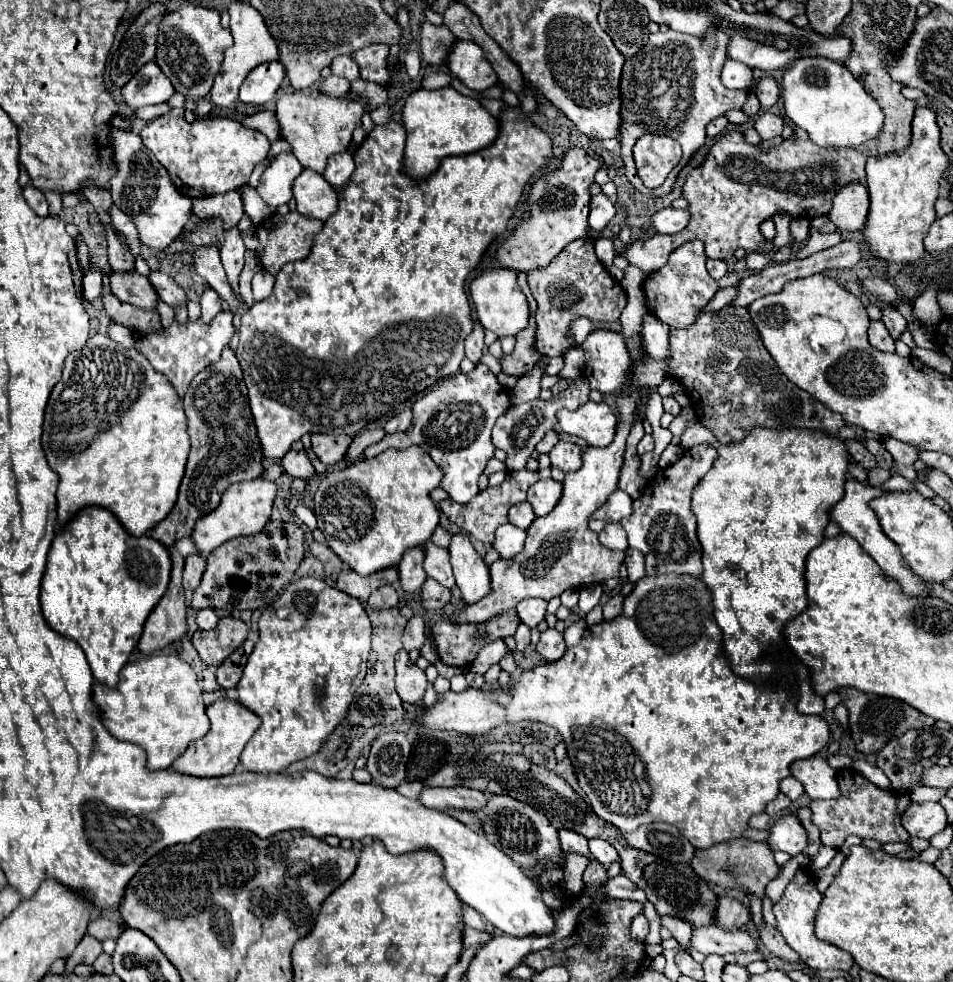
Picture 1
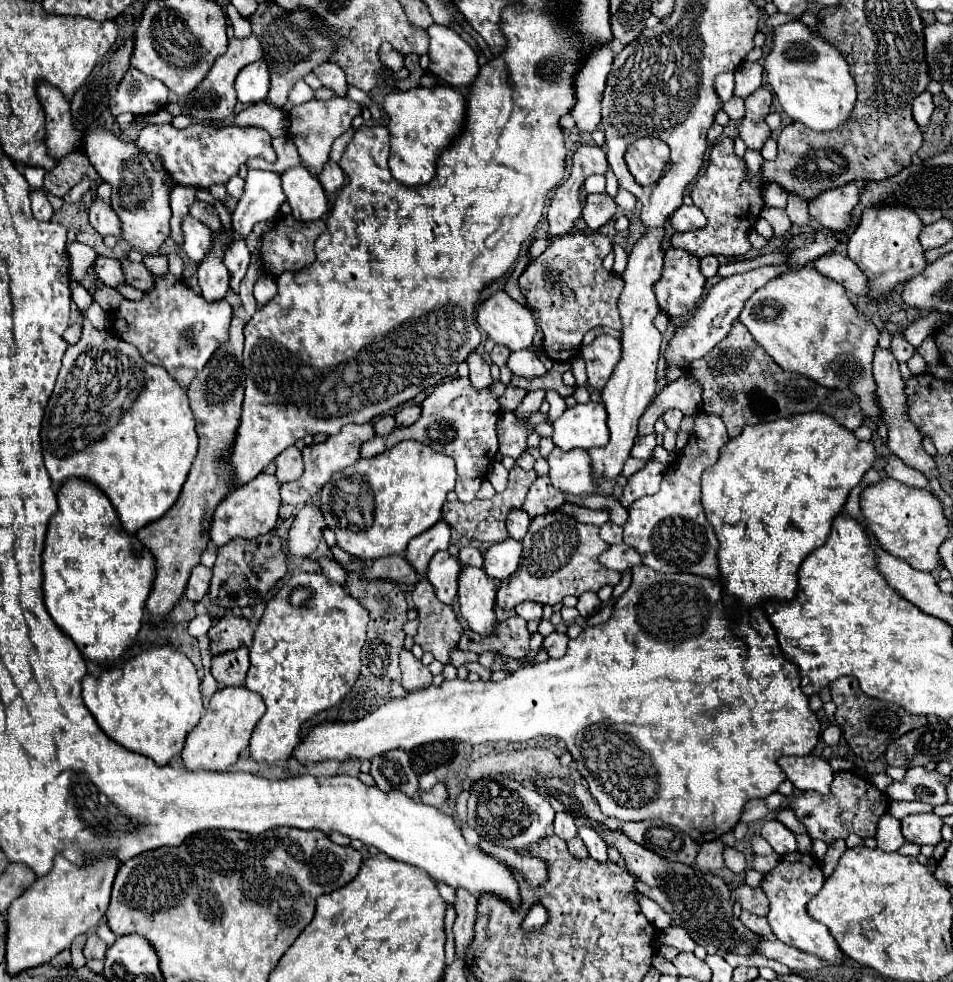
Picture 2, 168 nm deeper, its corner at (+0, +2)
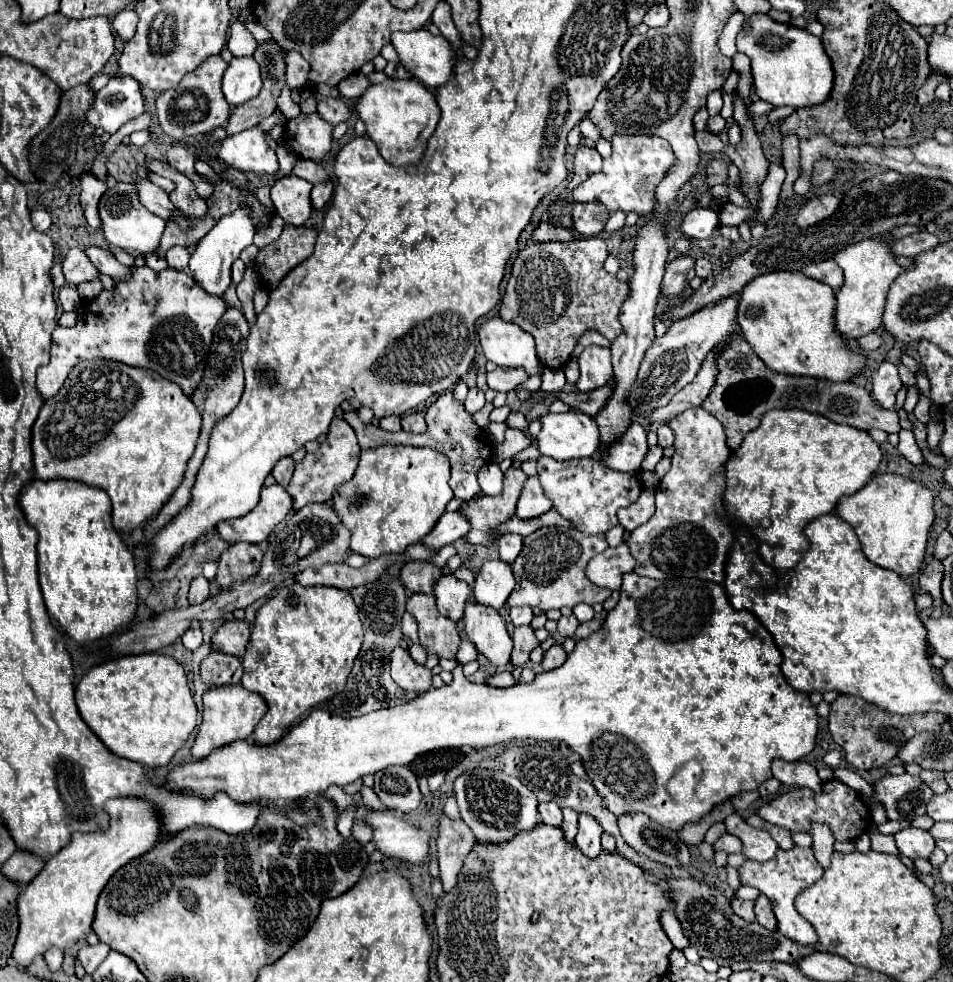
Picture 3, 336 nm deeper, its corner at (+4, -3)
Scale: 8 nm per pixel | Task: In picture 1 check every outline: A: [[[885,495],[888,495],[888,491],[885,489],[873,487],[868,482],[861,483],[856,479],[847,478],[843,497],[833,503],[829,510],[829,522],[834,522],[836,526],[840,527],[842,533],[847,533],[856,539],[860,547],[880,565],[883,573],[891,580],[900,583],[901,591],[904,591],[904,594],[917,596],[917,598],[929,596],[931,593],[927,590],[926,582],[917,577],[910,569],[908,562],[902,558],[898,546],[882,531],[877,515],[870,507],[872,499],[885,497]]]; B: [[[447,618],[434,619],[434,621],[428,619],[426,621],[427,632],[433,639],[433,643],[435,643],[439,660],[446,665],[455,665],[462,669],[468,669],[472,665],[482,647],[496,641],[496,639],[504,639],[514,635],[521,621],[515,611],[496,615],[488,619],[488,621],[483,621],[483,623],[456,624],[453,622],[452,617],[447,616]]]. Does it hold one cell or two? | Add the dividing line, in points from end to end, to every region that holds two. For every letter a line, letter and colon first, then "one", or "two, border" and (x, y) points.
A: one
B: one

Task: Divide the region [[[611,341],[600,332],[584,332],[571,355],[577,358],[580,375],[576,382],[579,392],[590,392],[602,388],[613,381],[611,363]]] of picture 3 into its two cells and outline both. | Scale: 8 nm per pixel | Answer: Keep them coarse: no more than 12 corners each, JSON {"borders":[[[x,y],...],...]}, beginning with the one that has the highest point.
{"borders":[[[584,332],[571,357],[578,358],[591,345],[609,348],[611,341],[600,332]],[[610,347],[578,356],[575,387],[590,392],[613,381]]]}

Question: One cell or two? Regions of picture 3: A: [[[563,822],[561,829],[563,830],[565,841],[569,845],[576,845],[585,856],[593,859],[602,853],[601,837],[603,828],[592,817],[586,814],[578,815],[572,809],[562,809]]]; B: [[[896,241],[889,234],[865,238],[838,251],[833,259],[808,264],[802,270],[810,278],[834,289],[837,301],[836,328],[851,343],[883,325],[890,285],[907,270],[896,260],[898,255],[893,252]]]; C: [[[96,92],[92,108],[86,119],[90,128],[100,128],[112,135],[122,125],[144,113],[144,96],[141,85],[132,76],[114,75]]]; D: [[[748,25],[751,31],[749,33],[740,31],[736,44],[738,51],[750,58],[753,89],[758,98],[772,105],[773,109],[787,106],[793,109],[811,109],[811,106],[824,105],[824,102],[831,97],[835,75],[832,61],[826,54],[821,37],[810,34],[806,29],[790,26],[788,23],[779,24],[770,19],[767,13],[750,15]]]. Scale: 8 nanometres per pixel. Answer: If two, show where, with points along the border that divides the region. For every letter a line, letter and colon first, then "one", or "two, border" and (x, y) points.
A: two, border (579, 815), (577, 819), (577, 832), (574, 838), (575, 844)
B: two, border (832, 259), (843, 275), (843, 283), (834, 290)
C: one
D: one

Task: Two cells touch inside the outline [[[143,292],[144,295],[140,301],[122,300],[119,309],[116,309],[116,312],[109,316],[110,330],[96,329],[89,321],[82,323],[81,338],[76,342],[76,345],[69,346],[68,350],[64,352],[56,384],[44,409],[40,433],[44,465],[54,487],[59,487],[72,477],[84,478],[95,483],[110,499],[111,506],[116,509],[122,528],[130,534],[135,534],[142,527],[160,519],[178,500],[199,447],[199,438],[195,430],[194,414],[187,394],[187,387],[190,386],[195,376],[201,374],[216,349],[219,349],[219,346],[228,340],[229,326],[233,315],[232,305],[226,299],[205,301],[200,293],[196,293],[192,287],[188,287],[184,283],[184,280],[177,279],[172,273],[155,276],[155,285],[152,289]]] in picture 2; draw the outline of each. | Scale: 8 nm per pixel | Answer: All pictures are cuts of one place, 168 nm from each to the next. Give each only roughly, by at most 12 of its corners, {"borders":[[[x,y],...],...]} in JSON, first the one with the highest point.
{"borders":[[[172,273],[110,331],[187,389],[228,340],[232,305]],[[89,321],[41,424],[50,480],[125,532],[173,507],[199,447],[187,389]]]}

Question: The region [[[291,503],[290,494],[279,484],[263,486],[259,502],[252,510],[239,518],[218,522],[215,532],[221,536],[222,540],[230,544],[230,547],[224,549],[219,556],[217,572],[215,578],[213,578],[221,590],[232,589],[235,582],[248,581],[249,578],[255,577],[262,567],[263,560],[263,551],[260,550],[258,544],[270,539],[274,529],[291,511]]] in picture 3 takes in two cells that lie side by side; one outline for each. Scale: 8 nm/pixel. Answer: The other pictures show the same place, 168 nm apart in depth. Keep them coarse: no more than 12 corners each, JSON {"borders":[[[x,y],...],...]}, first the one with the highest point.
{"borders":[[[275,483],[256,506],[223,520],[215,532],[230,545],[260,544],[291,511],[292,499]],[[239,541],[222,551],[213,578],[221,590],[255,577],[263,551]]]}

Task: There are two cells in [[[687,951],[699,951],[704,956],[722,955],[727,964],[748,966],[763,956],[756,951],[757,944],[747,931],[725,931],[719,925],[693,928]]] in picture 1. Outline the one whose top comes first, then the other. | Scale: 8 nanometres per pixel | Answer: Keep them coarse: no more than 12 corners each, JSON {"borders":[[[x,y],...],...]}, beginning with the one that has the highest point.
{"borders":[[[693,928],[687,951],[704,956],[757,952],[747,931]],[[758,952],[728,953],[723,955],[727,964],[748,966],[763,960]]]}

